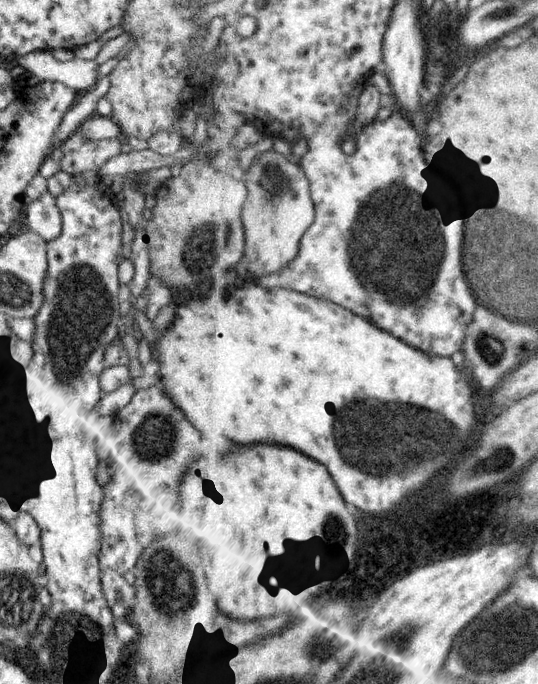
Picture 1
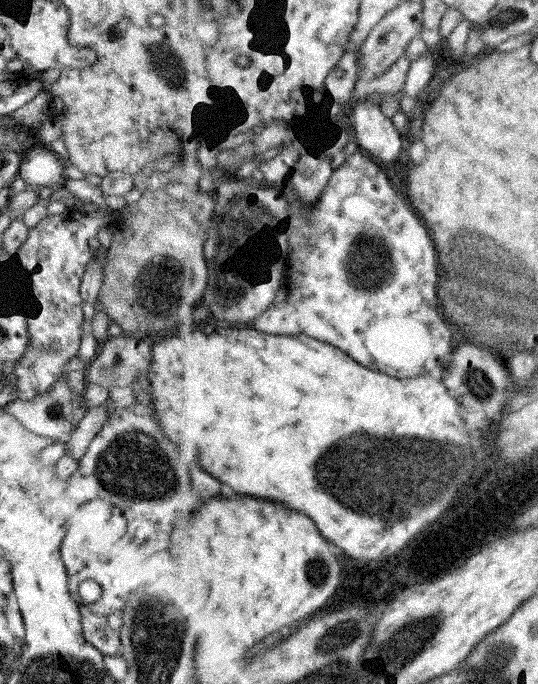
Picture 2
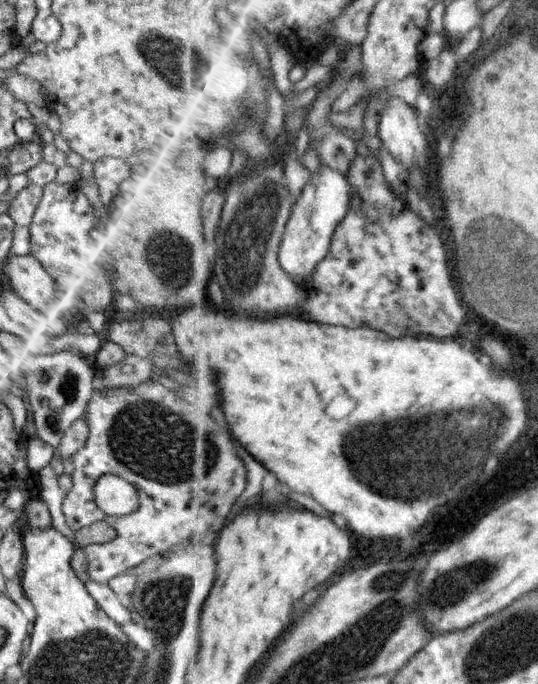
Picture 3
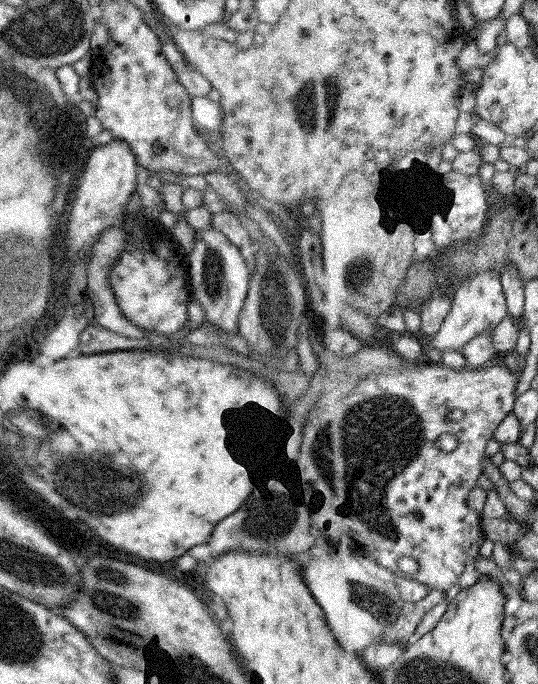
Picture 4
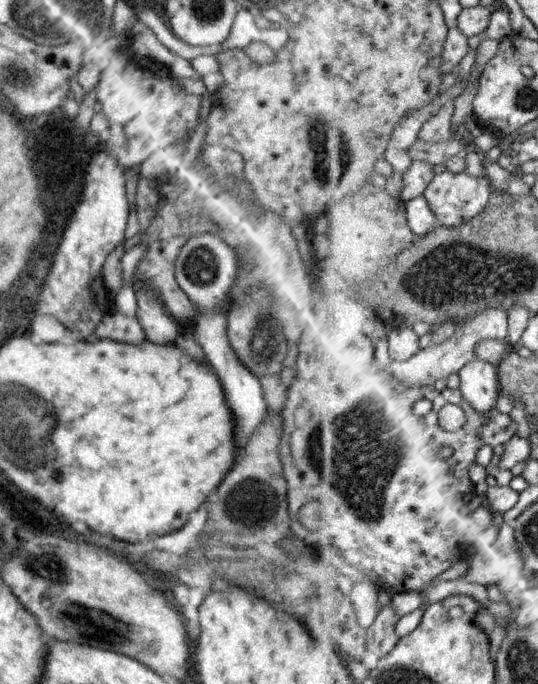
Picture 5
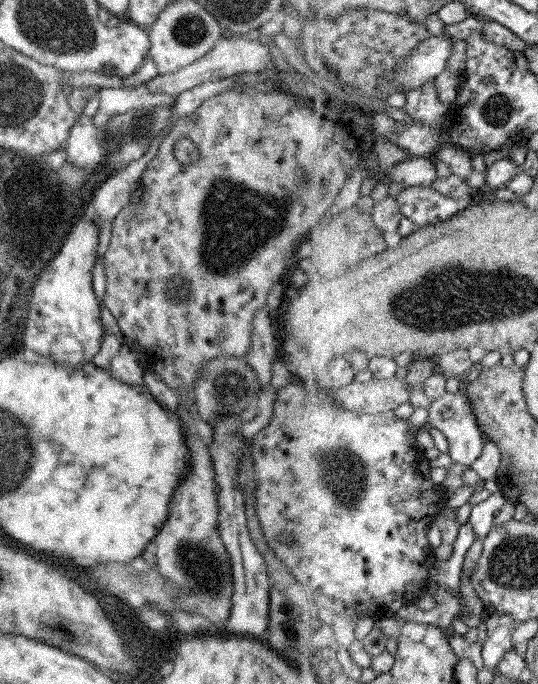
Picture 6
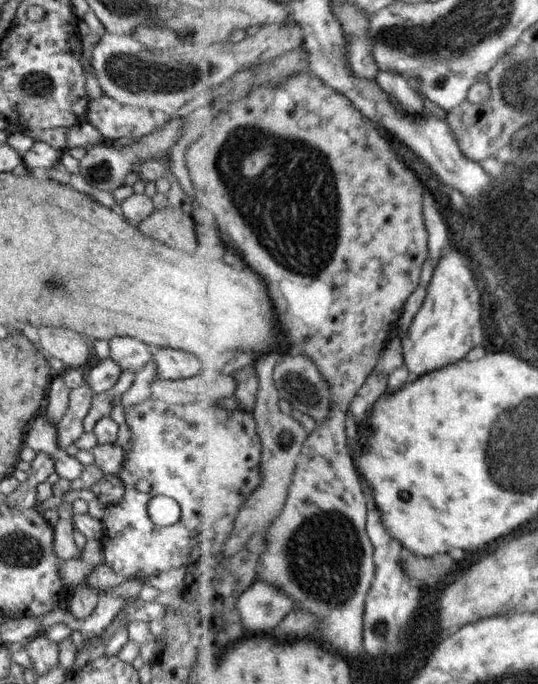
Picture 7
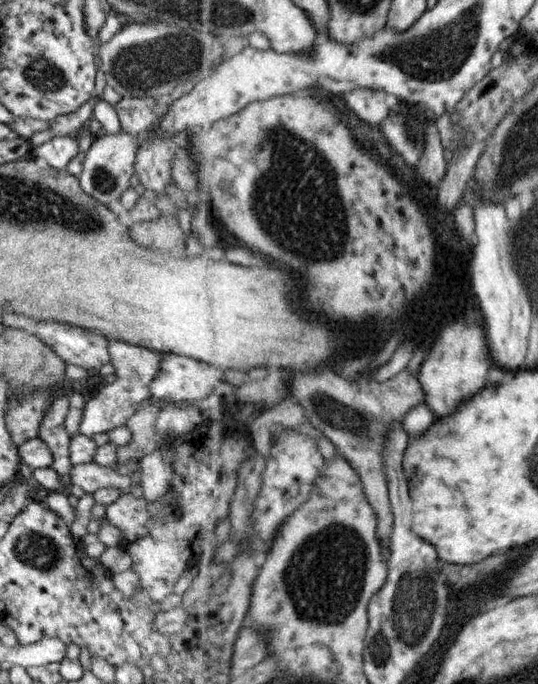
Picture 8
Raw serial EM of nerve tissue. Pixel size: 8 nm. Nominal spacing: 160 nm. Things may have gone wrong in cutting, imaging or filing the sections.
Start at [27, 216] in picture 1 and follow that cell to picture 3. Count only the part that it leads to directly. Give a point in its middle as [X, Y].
[29, 280]

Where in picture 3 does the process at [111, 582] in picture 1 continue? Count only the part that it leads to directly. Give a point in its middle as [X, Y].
[101, 593]

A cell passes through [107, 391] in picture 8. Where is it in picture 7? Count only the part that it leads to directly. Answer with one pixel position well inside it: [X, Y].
[131, 354]

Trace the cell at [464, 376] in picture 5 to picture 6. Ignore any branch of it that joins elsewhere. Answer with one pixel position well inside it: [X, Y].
[453, 414]

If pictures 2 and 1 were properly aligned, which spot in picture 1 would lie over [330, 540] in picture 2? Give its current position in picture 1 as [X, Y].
[354, 517]

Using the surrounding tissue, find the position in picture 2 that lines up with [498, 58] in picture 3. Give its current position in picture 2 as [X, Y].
[481, 92]

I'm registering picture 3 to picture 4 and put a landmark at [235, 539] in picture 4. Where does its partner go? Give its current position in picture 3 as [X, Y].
[303, 526]

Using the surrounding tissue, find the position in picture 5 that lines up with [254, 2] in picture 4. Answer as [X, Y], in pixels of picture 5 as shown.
[272, 0]

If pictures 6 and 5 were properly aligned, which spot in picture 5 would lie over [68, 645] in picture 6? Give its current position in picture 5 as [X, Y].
[89, 629]

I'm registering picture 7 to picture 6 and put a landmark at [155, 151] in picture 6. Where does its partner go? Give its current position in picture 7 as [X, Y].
[368, 126]

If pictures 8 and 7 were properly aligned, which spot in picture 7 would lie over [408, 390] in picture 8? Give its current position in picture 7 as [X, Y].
[393, 383]

